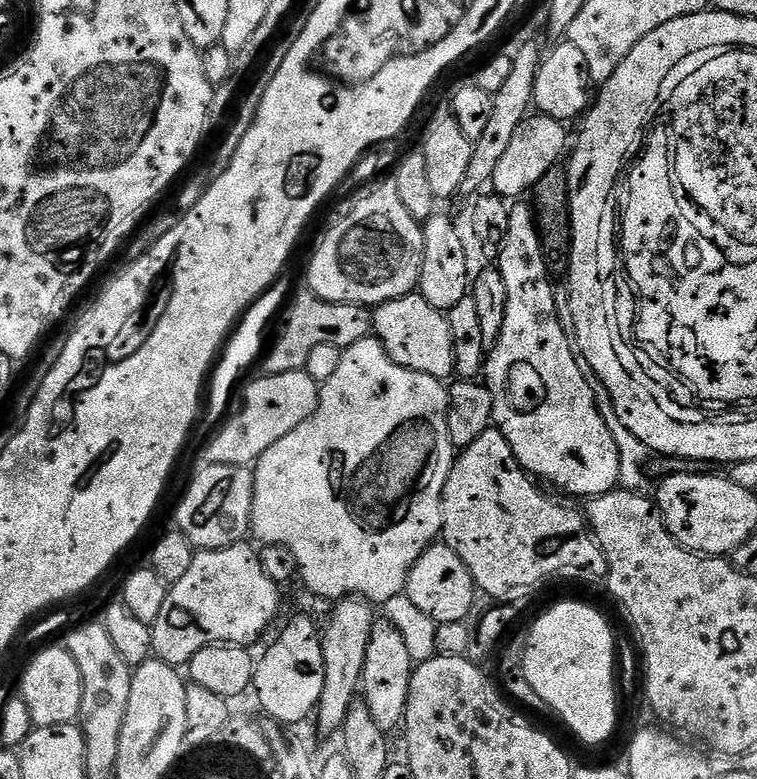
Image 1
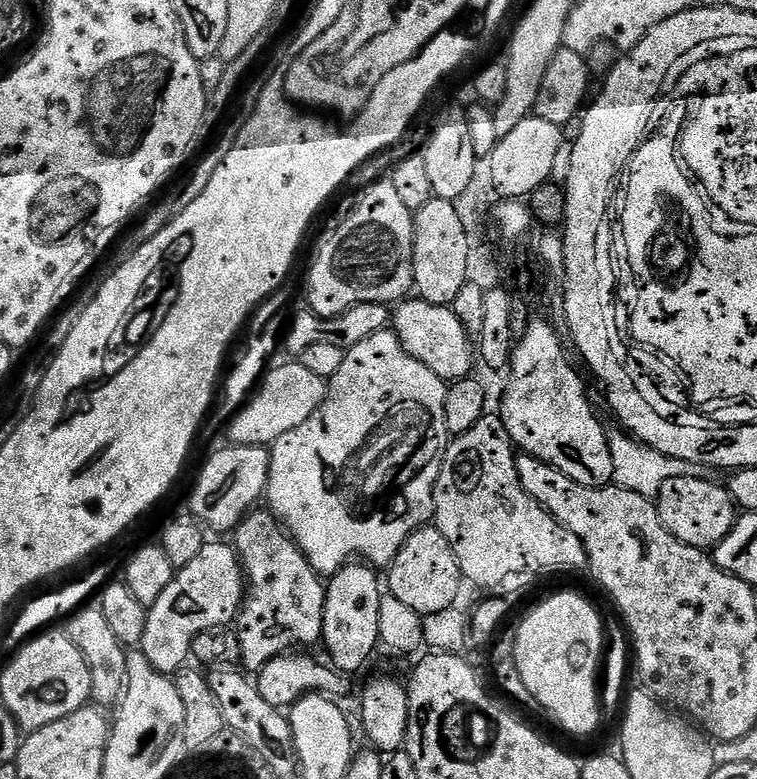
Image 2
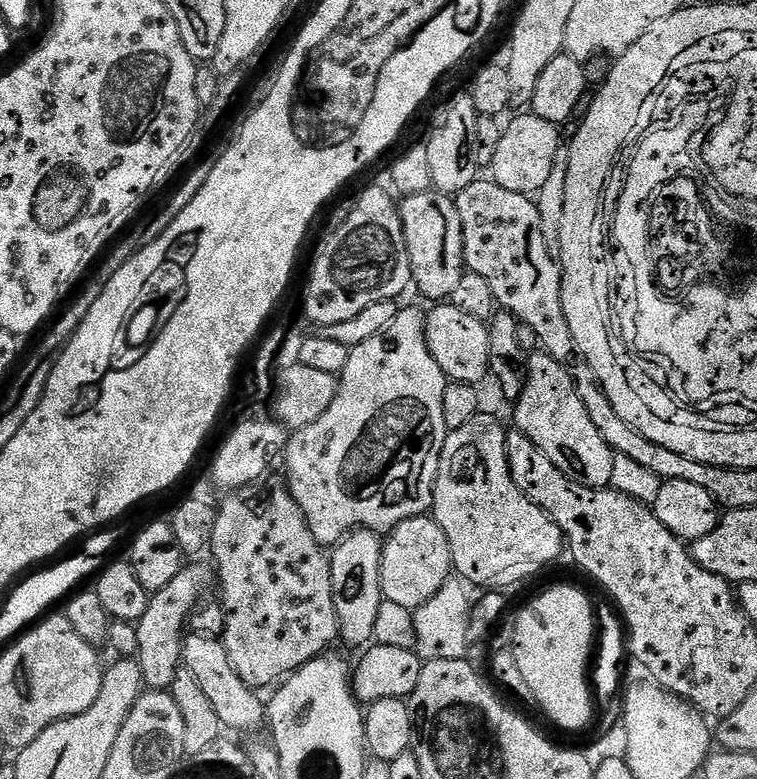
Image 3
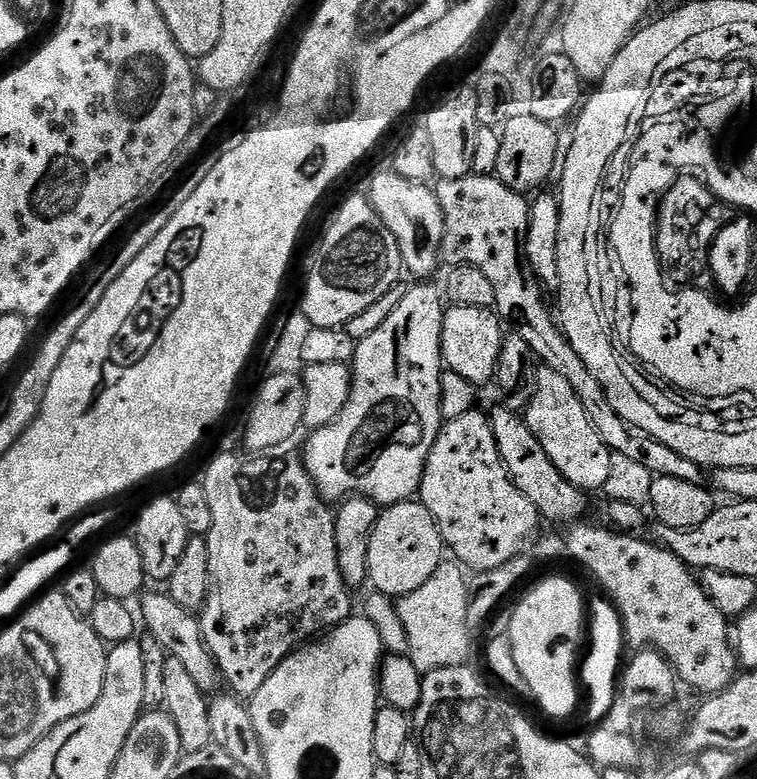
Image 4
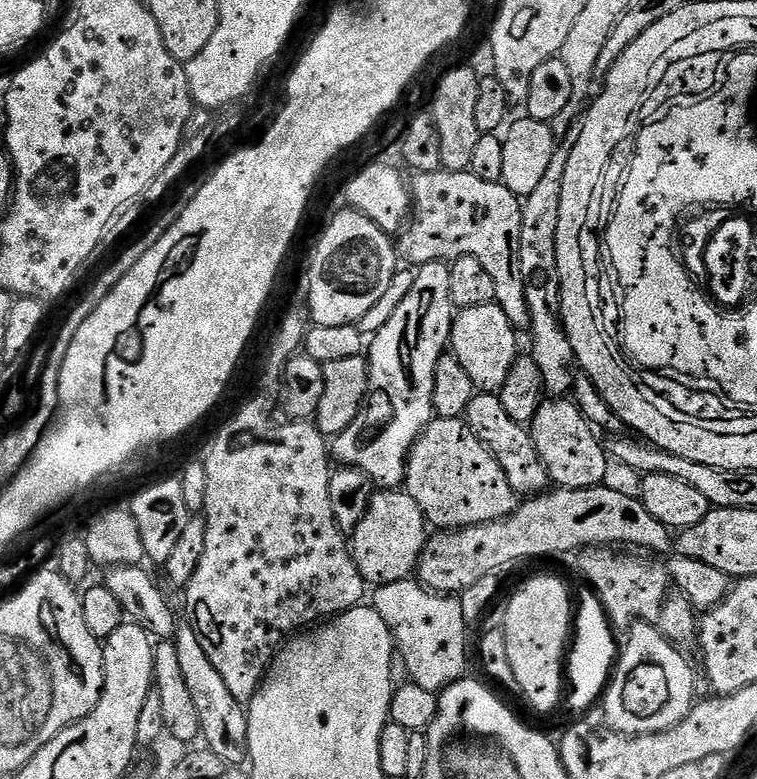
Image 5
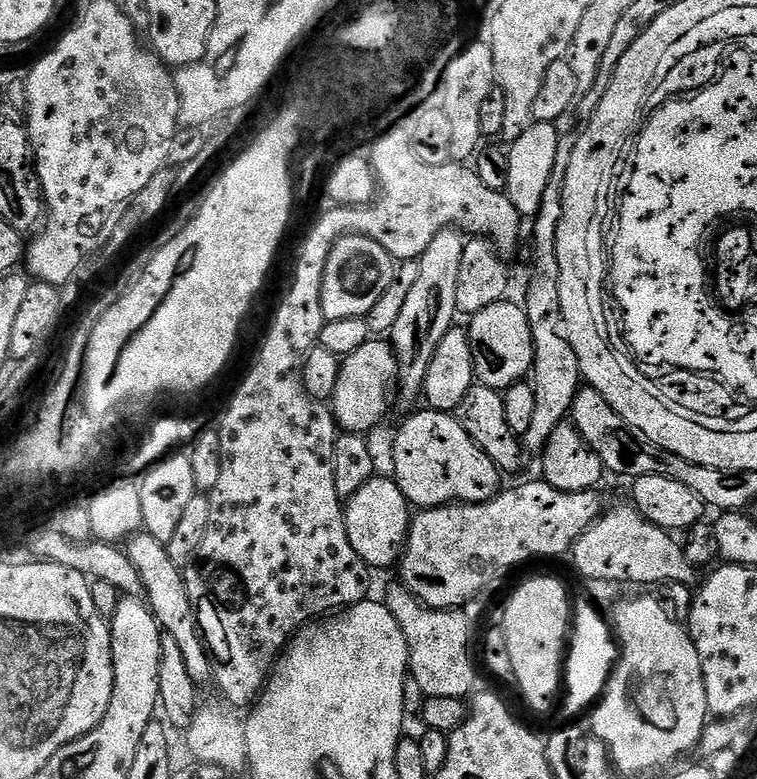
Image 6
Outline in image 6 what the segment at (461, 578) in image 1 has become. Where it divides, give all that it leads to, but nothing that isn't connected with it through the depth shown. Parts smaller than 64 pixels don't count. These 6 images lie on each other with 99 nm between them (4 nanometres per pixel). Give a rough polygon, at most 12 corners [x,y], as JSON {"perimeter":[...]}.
{"perimeter":[[373,475],[344,510],[354,554],[369,569],[399,561],[410,505]]}

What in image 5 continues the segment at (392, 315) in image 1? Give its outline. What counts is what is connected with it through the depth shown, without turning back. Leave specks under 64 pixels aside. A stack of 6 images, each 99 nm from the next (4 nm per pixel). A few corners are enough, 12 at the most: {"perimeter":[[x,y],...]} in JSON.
{"perimeter":[[495,302],[455,313],[450,352],[473,389],[499,393],[518,355]]}

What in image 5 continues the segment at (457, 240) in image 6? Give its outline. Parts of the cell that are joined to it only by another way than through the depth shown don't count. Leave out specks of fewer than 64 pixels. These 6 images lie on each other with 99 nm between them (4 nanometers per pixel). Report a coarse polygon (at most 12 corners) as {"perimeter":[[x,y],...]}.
{"perimeter":[[421,264],[367,345],[368,390],[331,441],[396,490],[434,418],[449,265]]}

